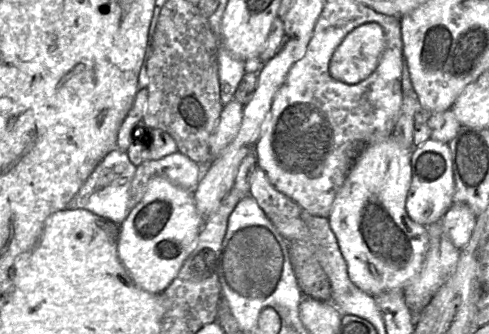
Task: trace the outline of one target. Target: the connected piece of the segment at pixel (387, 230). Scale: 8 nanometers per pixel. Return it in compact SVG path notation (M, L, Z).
M393 136L366 146L337 192L328 218L346 262L349 279L360 290L373 297L389 290L403 290L419 272L428 249L426 227L414 222L405 208L412 175L412 150L413 148L403 146Z

